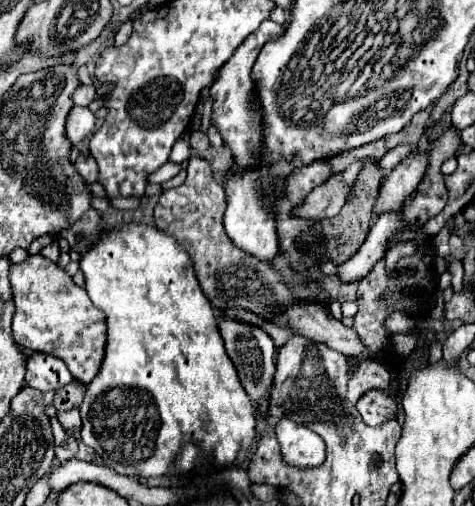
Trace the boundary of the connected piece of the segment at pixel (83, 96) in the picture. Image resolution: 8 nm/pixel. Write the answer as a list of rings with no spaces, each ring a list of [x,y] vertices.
[[[80,86],[80,90],[76,90],[74,94],[74,104],[78,106],[90,106],[96,98],[96,88],[90,88],[90,86]]]

